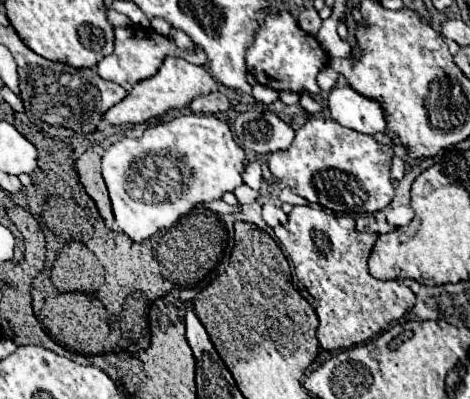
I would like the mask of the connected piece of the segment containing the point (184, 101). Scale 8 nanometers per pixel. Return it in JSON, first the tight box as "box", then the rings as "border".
{"box":[104,58,218,124],"border":[[[166,58],[162,68],[156,72],[156,76],[150,76],[146,80],[140,80],[124,100],[114,104],[110,112],[106,112],[104,120],[110,124],[140,124],[150,118],[162,116],[172,108],[184,108],[188,106],[194,98],[202,94],[210,94],[218,90],[218,82],[202,68],[196,64],[190,64],[182,58]]]}

